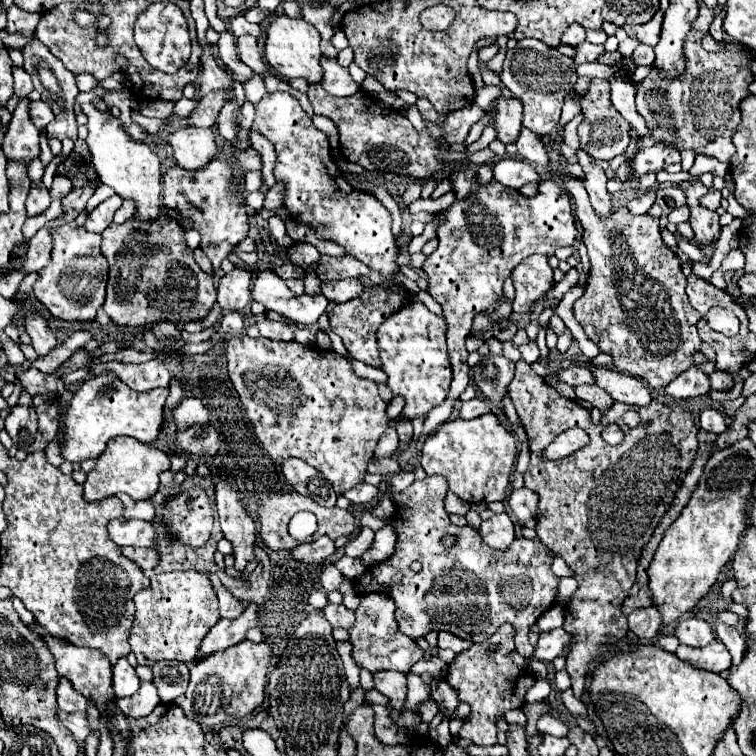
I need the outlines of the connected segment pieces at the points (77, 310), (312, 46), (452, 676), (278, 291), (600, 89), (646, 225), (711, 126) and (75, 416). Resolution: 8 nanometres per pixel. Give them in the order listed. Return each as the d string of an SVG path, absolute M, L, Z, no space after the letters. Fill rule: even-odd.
M70 222L62 228L52 228L52 236L52 260L44 270L40 270L40 280L34 284L34 294L54 318L66 322L92 322L98 308L104 304L108 278L108 262L100 254L100 234L86 232L86 228Z
M274 14L270 18L270 24L266 28L266 44L264 54L268 64L282 74L284 78L306 78L308 82L320 82L320 34L316 28L312 28L310 22L304 22L304 18L290 18L286 14Z
M503 624L484 644L472 644L468 652L458 654L448 668L446 680L450 682L450 686L458 690L460 700L472 706L472 716L462 726L460 736L472 740L474 744L484 744L484 746L496 744L496 730L498 730L496 718L510 708L522 708L524 692L534 684L534 676L516 668L506 656L508 646L514 644L514 634L515 630L510 624ZM518 676L520 676L520 690L516 688Z
M260 270L252 284L252 298L264 304L268 310L278 312L280 316L300 322L300 324L316 324L318 316L326 310L328 300L324 294L318 296L296 296L286 282L274 274L272 270Z
M592 78L588 92L582 96L582 112L584 120L578 126L580 146L596 160L612 160L618 154L624 154L632 136L630 136L630 124L620 116L618 110L614 110L610 102L610 82L602 78Z
M568 178L566 188L574 198L574 210L584 228L582 240L592 262L586 292L574 304L574 318L586 336L614 358L616 370L662 390L680 372L696 366L692 354L702 346L696 332L700 314L688 302L682 262L662 242L658 218L634 216L626 206L608 218L596 218L582 182Z
M702 4L700 14L684 42L684 56L688 62L686 72L674 80L668 80L658 76L658 72L652 68L652 72L636 88L636 108L650 126L652 140L664 140L678 150L690 148L696 154L702 152L720 162L730 162L730 156L734 154L732 132L740 126L738 102L750 94L748 84L754 80L748 68L754 52L740 44L728 42L724 42L724 52L706 52L700 40L708 32L712 20L712 8Z
M100 374L86 380L66 412L66 446L62 448L64 460L82 462L86 458L98 458L104 452L106 442L116 436L130 436L144 444L152 444L162 426L162 408L168 394L168 388L134 392L116 374Z

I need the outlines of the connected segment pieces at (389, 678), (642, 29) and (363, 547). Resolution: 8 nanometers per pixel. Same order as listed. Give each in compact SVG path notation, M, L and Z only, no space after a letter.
M380 670L380 674L372 674L372 676L374 676L374 688L392 700L392 708L404 710L406 676L394 670Z
M658 10L652 20L640 24L640 26L624 26L626 34L630 38L636 38L640 40L642 44L648 44L648 46L656 46L658 40L660 40L660 24L662 24L662 10Z
M362 528L360 534L346 544L344 554L346 554L346 556L362 556L364 552L370 550L372 542L374 542L374 532L372 532L370 528Z

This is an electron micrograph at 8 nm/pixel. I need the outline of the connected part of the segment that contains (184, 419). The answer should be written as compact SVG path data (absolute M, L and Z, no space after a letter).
M186 398L174 408L174 422L178 430L186 430L188 426L194 426L194 424L208 424L210 416L206 406L200 400Z

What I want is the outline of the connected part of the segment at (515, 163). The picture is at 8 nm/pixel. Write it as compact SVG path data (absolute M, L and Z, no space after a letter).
M502 158L494 166L494 180L508 188L522 188L528 182L540 182L540 174L530 162L516 160L516 158Z

